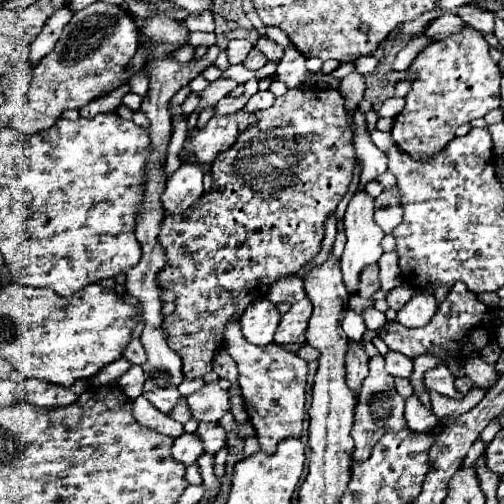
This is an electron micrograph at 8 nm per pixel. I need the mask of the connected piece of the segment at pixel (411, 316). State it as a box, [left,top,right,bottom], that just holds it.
[397,292,437,328]

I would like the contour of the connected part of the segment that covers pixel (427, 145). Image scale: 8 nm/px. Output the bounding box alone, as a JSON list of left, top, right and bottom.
[391,24,501,158]

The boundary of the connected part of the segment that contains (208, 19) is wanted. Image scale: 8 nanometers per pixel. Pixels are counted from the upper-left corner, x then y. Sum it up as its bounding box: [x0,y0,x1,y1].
[185,10,215,32]

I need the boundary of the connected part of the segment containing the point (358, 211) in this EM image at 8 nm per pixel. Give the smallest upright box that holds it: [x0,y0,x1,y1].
[341,188,385,294]

